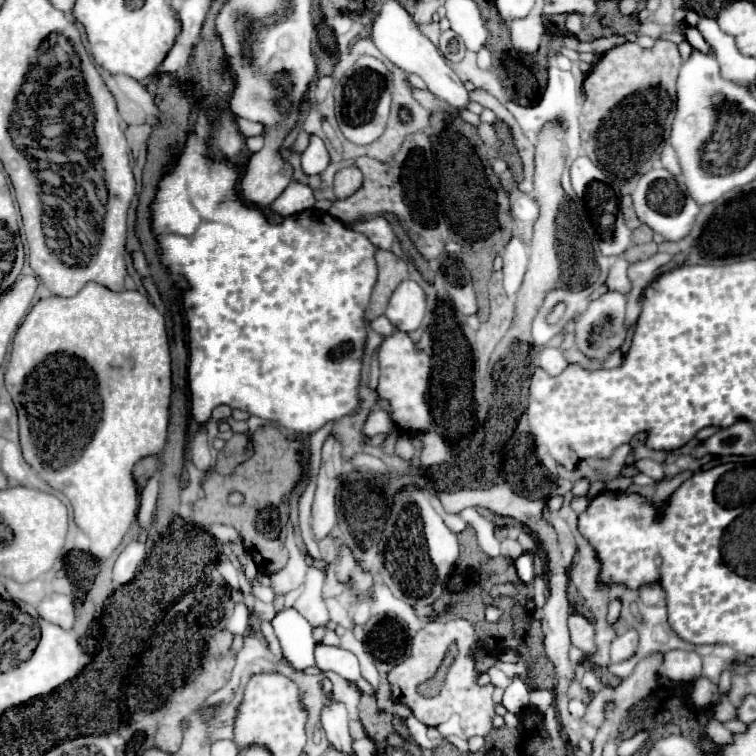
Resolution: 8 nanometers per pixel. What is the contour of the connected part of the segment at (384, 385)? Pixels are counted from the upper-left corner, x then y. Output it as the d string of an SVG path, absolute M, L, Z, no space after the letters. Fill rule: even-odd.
M394 332L380 344L378 364L380 364L378 394L380 398L390 402L392 420L396 422L396 426L402 432L430 428L432 416L424 400L426 390L428 390L428 380L430 380L430 356L426 352L418 352L406 332Z

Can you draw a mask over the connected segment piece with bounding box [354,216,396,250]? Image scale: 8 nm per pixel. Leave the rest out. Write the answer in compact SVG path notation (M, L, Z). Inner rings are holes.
M372 216L368 220L362 220L362 222L356 222L354 224L354 230L356 232L362 232L370 238L370 242L376 246L376 248L382 248L382 250L390 250L392 242L394 242L394 232L390 228L390 224L386 222L386 218L382 216Z

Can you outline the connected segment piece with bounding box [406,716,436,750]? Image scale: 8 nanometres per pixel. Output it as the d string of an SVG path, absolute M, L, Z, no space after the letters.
M410 716L410 718L406 720L406 726L410 728L410 734L412 734L414 742L416 742L420 748L428 748L428 750L434 750L434 748L436 748L434 742L426 736L426 726L424 726L422 722L418 722L414 716Z

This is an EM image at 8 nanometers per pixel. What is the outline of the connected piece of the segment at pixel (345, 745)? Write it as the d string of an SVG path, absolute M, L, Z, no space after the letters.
M334 700L328 706L324 706L322 724L324 724L324 730L328 734L330 744L342 752L352 754L352 750L350 750L352 738L348 732L348 712L346 712L346 706L342 702Z

